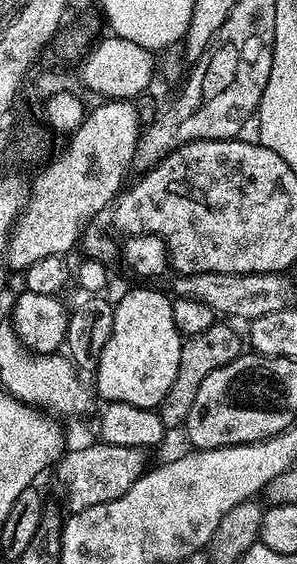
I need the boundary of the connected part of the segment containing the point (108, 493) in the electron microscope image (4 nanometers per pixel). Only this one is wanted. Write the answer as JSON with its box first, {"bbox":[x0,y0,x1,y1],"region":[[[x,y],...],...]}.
{"bbox":[53,444,148,513],"region":[[[98,444],[83,445],[80,449],[68,448],[54,466],[53,474],[59,480],[63,501],[71,513],[79,513],[82,509],[121,499],[121,495],[125,495],[125,491],[129,491],[129,487],[133,487],[133,483],[137,483],[137,479],[148,468],[148,454],[142,449]]]}

